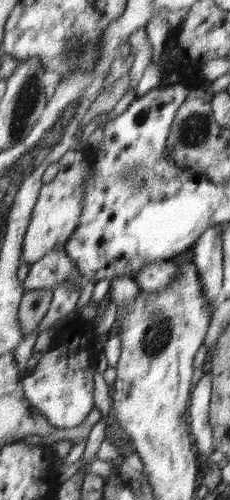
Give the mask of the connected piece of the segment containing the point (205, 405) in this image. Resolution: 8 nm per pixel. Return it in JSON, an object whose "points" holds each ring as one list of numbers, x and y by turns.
{"points":[[204,372,199,382,196,383,195,391,191,395,191,406,188,407,188,416,191,417,192,436,195,436,197,450,202,456,210,456,212,450,213,428,210,428,210,404,212,375]]}

